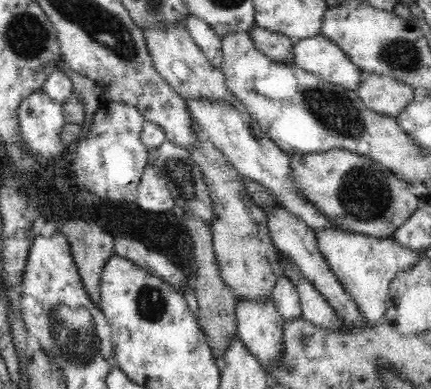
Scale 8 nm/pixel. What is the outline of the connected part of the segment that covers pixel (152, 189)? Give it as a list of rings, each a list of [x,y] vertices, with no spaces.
[[[145,166],[139,185],[136,203],[143,211],[161,212],[173,209],[175,199],[167,188],[169,179],[158,172],[156,167]]]

